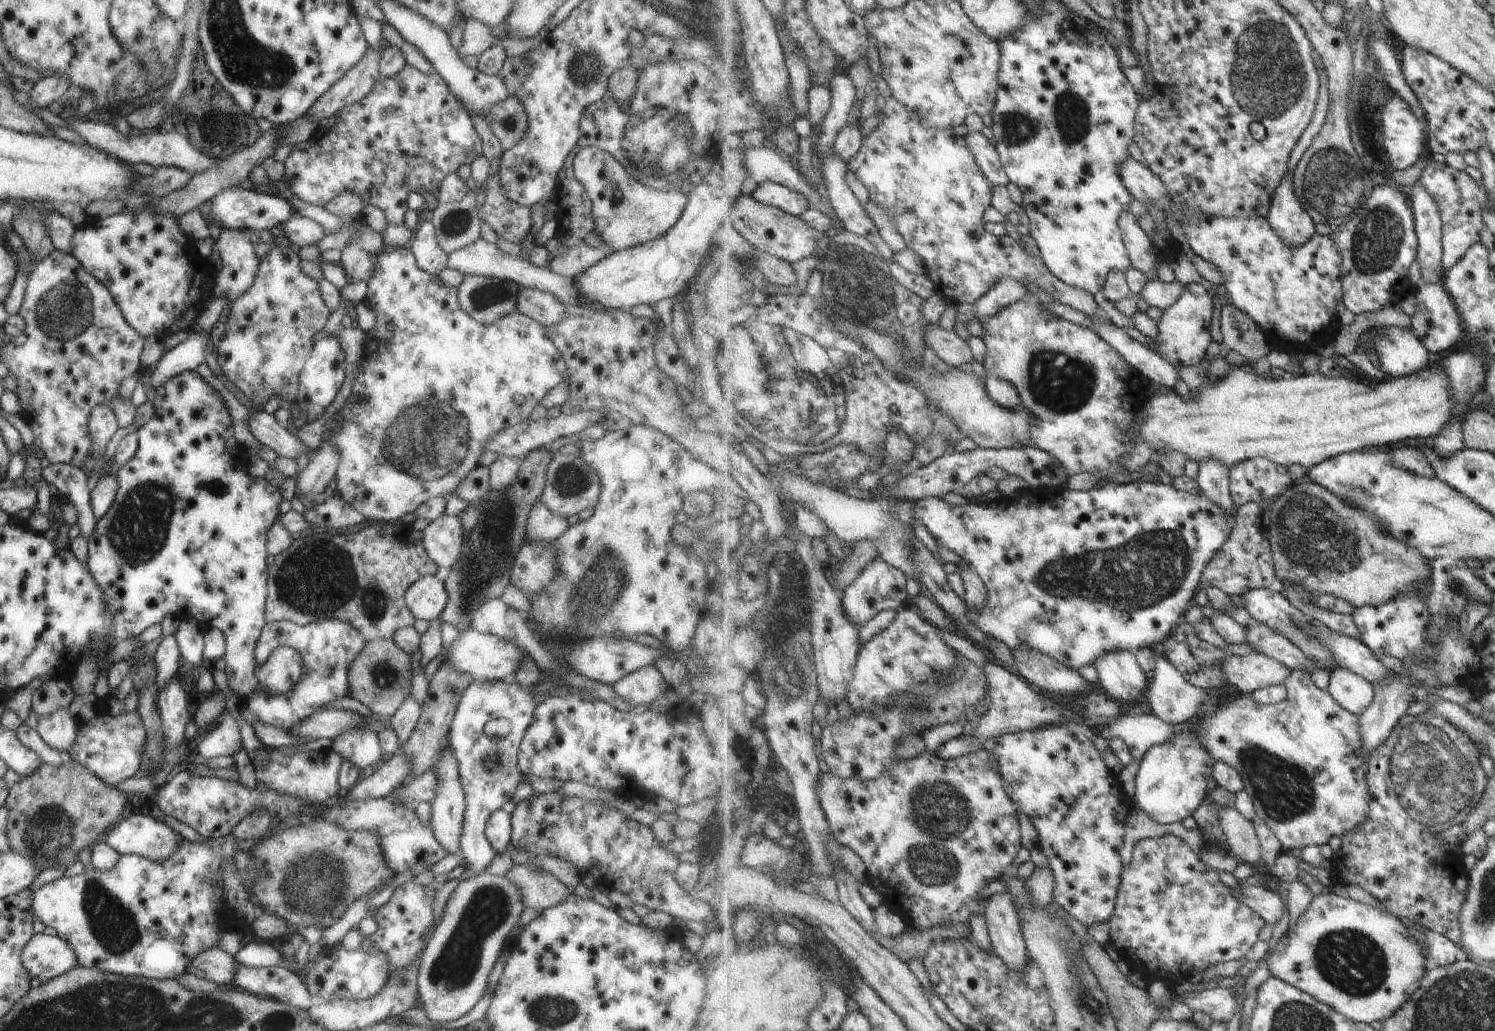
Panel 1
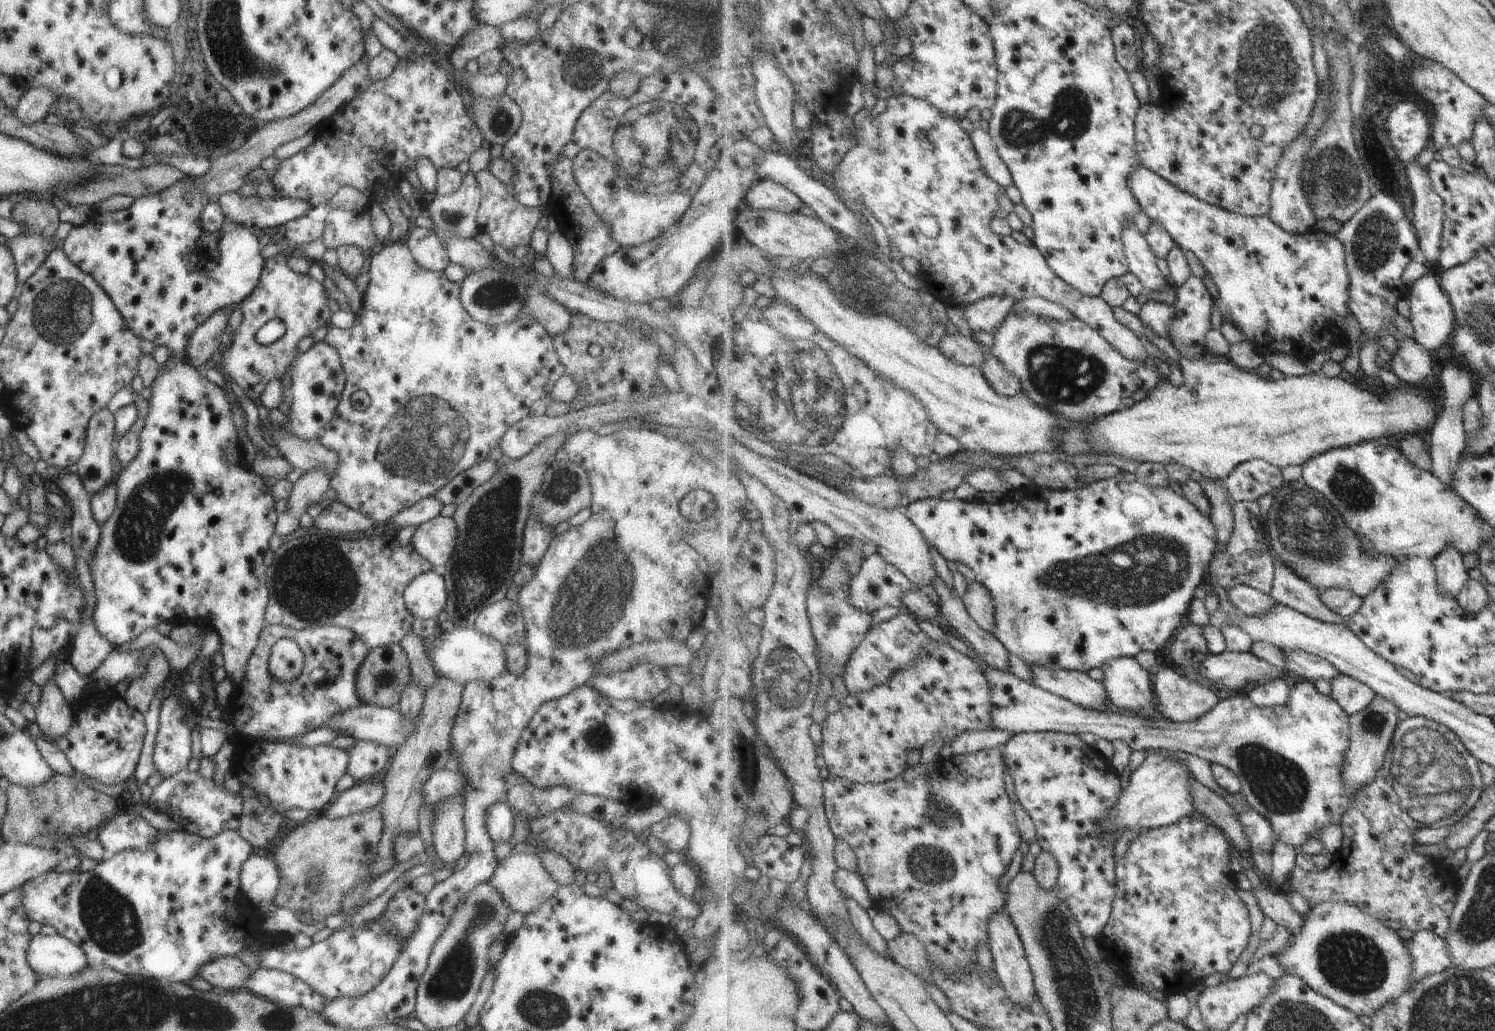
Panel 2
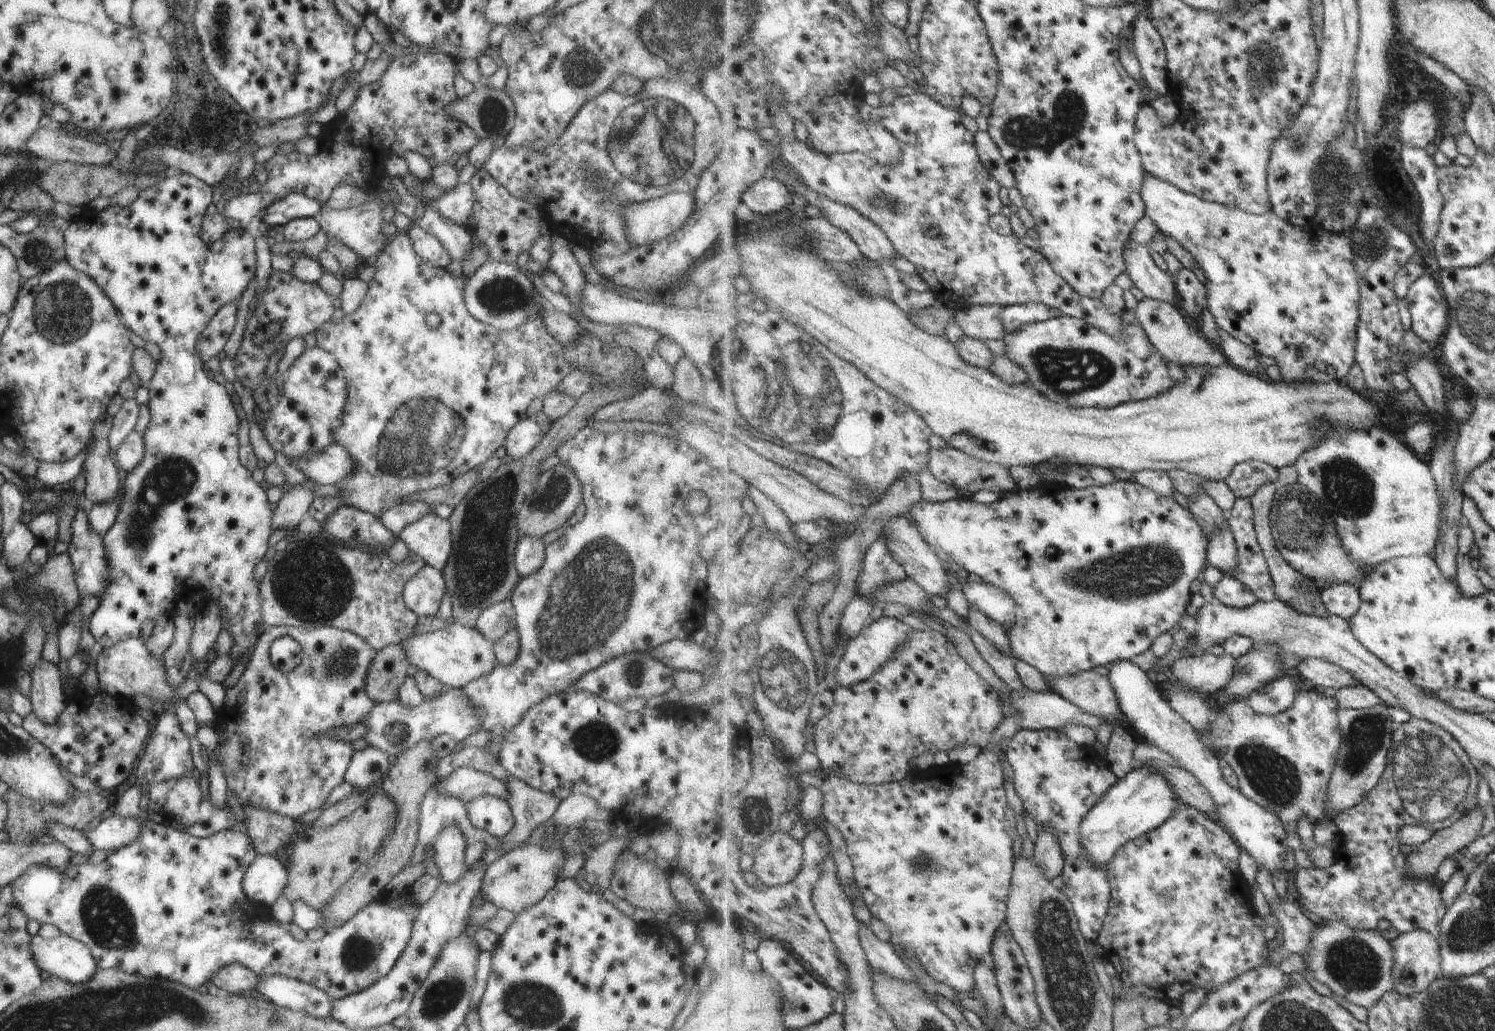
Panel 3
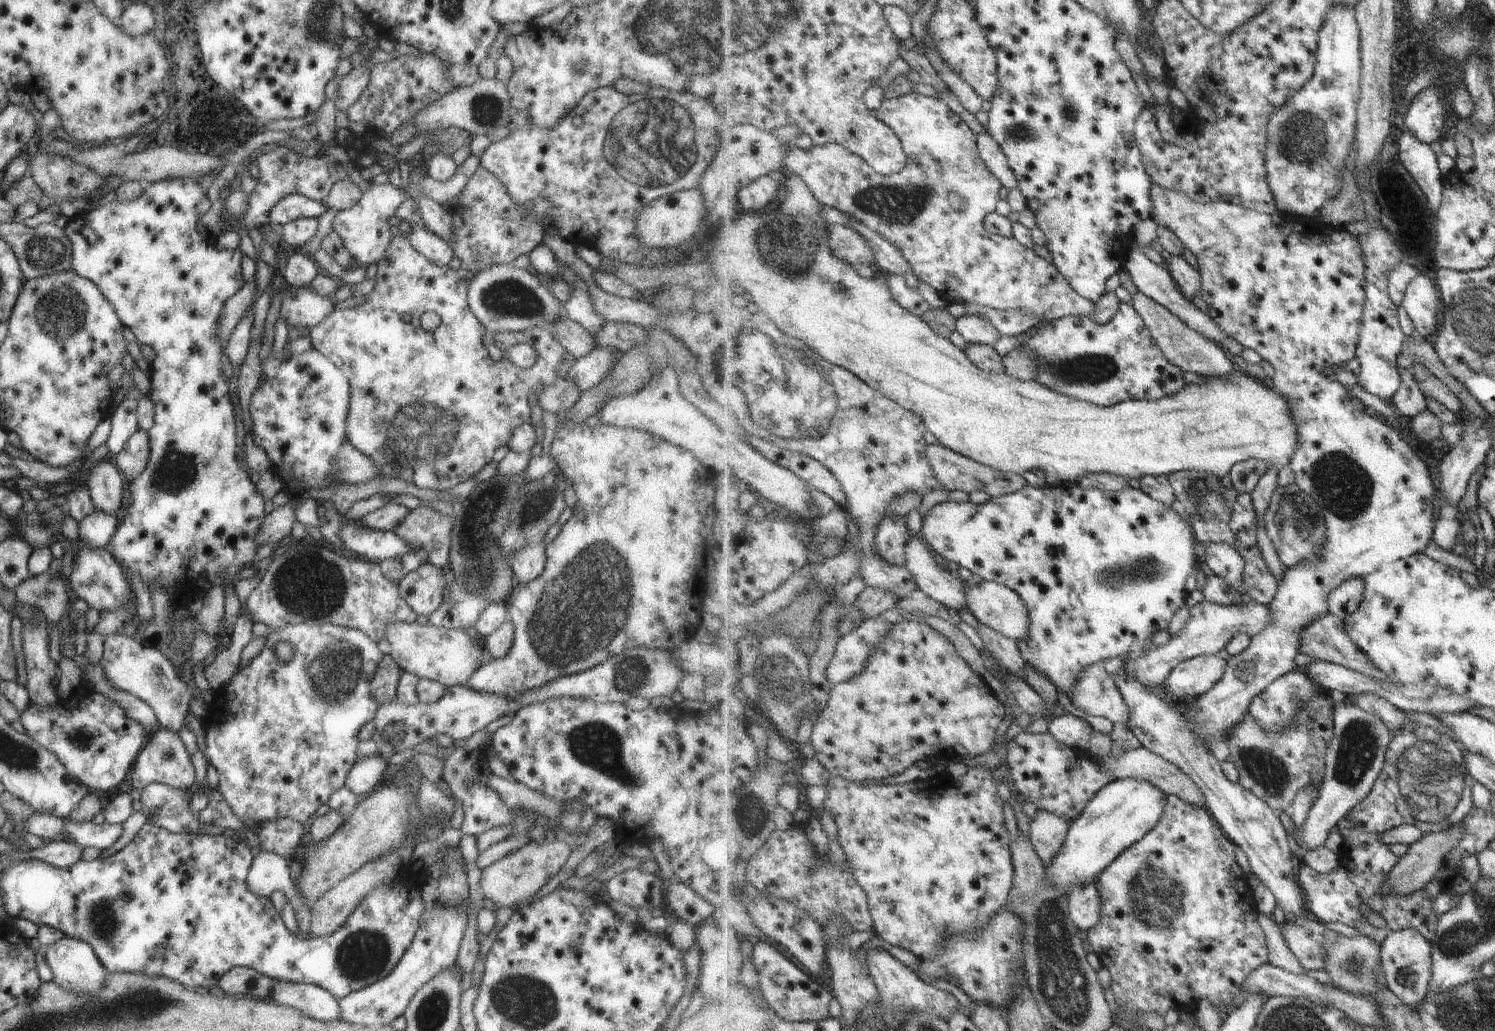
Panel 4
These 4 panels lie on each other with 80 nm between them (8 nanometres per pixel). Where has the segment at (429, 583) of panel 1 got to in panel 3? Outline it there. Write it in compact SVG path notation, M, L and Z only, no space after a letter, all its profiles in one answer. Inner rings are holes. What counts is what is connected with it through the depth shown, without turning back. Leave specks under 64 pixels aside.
M428 565L421 566L403 584L402 598L405 607L417 617L436 617L445 588L445 580L439 570Z

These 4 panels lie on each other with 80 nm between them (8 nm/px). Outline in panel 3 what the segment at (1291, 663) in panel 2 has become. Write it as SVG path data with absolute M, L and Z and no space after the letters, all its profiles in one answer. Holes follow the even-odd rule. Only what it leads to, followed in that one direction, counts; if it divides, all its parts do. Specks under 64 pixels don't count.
M1306 657L1297 664L1295 670L1296 675L1301 676L1310 686L1332 688L1337 691L1351 686L1363 686L1353 674L1323 659Z

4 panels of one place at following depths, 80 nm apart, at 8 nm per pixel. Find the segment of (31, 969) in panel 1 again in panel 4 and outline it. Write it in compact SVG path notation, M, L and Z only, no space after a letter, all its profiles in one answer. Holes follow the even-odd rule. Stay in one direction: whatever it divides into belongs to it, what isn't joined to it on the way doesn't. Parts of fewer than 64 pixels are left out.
M71 937L46 946L41 961L51 970L52 982L69 994L93 994L108 974L88 944Z

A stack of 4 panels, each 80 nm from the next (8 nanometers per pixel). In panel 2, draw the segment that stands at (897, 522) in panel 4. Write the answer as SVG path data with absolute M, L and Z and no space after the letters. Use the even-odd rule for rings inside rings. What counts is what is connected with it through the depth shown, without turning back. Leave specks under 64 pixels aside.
M870 551L859 574L853 576L846 594L848 604L863 612L886 607L901 609L903 598L914 585L909 578L887 562L879 552Z

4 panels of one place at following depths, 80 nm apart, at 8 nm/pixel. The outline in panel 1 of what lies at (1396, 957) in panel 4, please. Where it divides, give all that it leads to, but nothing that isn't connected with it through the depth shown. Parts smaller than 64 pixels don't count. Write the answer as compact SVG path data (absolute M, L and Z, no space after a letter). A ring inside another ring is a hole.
M1437 931L1425 932L1424 935L1427 942L1425 942L1426 950L1423 949L1423 954L1427 954L1425 956L1427 968L1451 966L1461 959L1462 954L1457 943L1447 936Z

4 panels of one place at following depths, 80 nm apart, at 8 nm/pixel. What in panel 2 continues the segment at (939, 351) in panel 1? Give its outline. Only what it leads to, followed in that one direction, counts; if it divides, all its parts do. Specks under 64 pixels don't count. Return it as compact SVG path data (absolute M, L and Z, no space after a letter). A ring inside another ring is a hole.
M949 334L937 345L944 355L951 356L964 366L981 368L989 358L989 352L979 347L977 339L961 334Z

